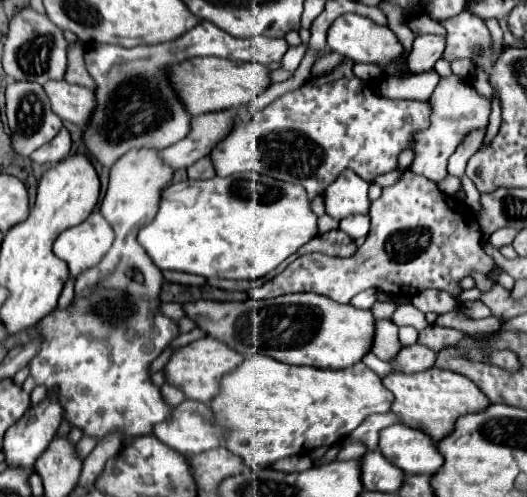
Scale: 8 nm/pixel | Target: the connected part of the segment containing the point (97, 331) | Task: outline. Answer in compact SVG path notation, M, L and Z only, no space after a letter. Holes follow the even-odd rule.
M129 151L129 155L123 155L123 159L111 167L111 179L101 201L101 213L115 231L115 243L95 267L79 275L75 281L73 303L65 309L55 307L43 317L43 321L37 323L37 335L43 337L43 341L37 355L27 365L29 377L33 377L37 385L47 387L47 395L57 397L63 407L65 421L81 429L83 435L93 437L97 443L115 431L119 431L123 443L127 443L133 437L151 435L153 425L171 419L173 407L165 403L161 389L151 381L151 363L171 345L175 337L181 335L181 331L177 321L161 313L159 297L165 283L163 273L155 267L155 263L151 263L149 255L137 243L137 231L155 217L161 191L171 181L171 175L171 167L163 167L163 163L159 163L159 151ZM111 331L125 331L125 337L111 343Z

